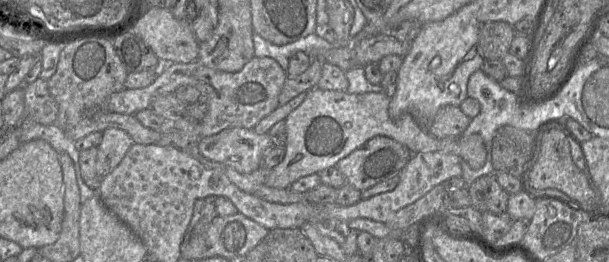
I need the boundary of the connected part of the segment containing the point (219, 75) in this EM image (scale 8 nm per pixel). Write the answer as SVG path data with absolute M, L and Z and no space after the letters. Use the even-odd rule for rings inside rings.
M253 57L239 72L234 73L214 70L198 60L190 63L162 63L158 77L149 86L113 93L107 101L107 111L135 115L149 108L154 98L173 93L182 85L190 85L196 87L208 103L208 112L201 120L201 137L228 128L253 129L261 119L280 107L278 98L286 79L286 72L270 57Z

